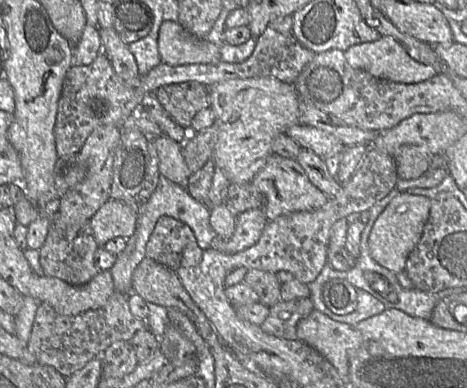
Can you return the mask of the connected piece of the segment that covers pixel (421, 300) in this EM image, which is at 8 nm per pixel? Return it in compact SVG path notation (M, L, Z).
M378 280L375 284L372 283L371 286L380 293L381 302L385 307L398 309L410 316L426 320L430 319L439 301L448 297L448 294L444 295L444 290L438 293L431 293L414 288L393 293L391 288L387 288L383 280Z

